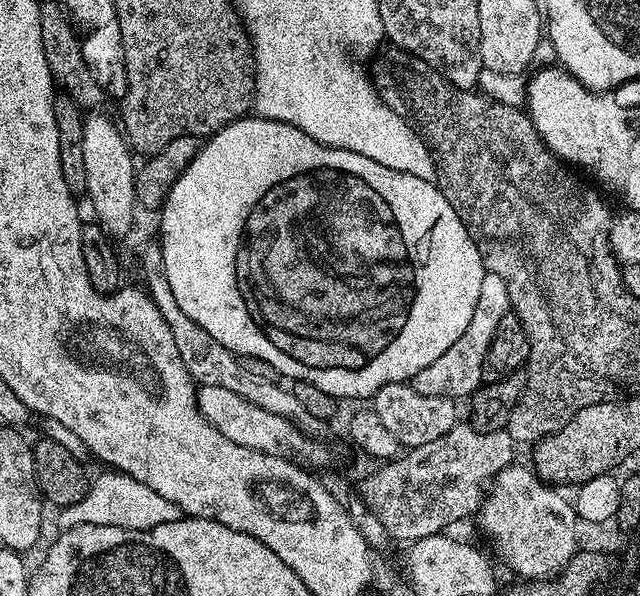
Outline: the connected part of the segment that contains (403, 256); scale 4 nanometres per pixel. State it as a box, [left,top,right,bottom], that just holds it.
[160,116,487,400]

